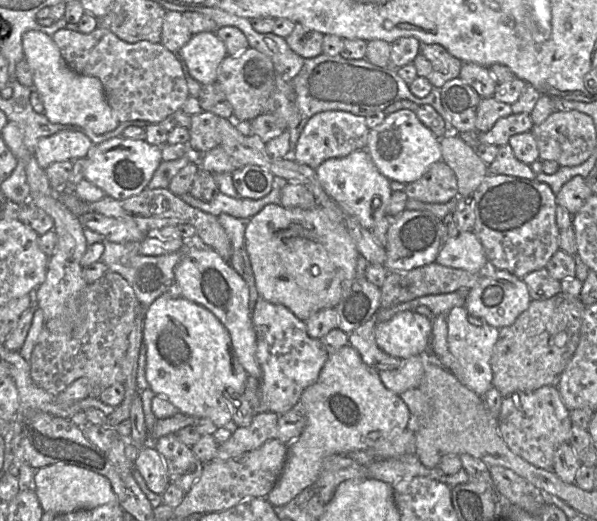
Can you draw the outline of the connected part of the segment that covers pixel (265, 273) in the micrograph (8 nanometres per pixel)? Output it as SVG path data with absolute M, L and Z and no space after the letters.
M266 205L249 218L245 229L245 246L260 297L284 305L302 321L320 309L335 308L346 285L356 277L359 251L353 239L342 223L333 221L318 205L311 209Z

